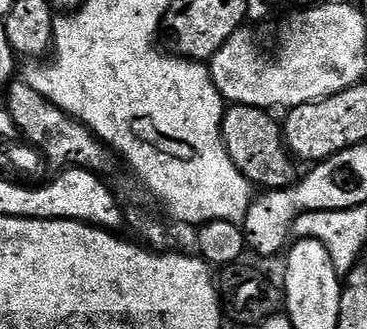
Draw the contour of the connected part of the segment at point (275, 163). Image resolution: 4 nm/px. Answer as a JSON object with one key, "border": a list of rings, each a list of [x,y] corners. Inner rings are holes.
{"border":[[[231,105],[222,117],[222,143],[232,164],[240,168],[240,172],[255,187],[283,190],[294,185],[300,170],[297,170],[299,167],[294,155],[286,148],[283,127],[274,117],[273,113],[255,106]]]}

